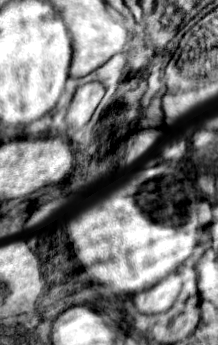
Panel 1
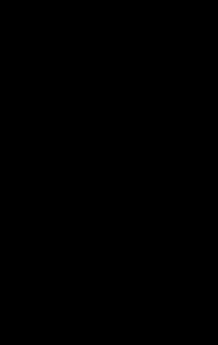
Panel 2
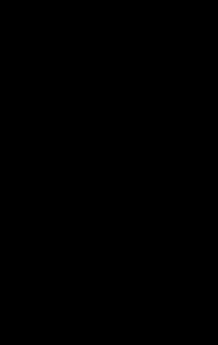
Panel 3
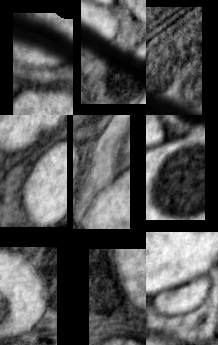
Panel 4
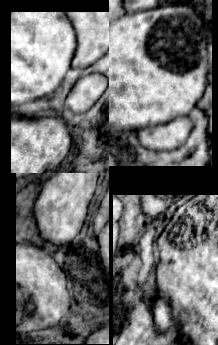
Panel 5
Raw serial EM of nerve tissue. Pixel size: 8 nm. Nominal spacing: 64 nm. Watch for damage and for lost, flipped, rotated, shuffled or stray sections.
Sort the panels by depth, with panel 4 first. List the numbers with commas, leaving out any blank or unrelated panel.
4, 5, 1

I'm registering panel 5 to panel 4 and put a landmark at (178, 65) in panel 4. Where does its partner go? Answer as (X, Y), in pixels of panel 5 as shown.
(212, 225)

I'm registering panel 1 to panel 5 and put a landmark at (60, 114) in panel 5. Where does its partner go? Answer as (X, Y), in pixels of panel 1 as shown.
(64, 131)

